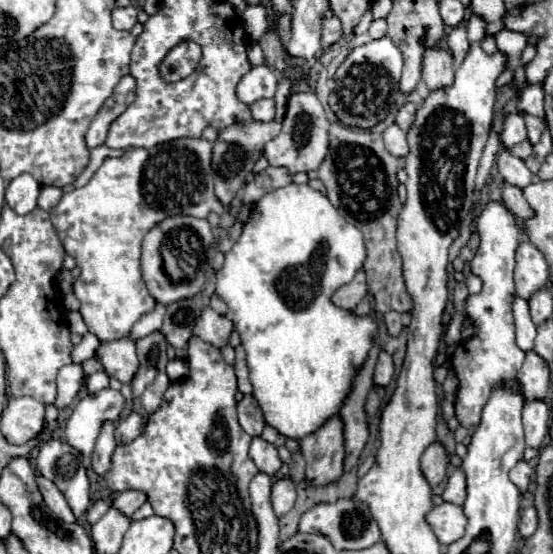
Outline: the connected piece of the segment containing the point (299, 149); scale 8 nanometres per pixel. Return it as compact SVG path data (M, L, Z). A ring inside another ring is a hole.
M313 91L291 93L289 101L287 101L287 113L283 119L283 129L275 139L271 139L265 145L265 155L267 155L271 165L287 167L291 173L313 171L321 165L321 161L327 155L327 147L329 147L327 129L329 129L329 121L325 117L323 105L315 97L315 93Z

